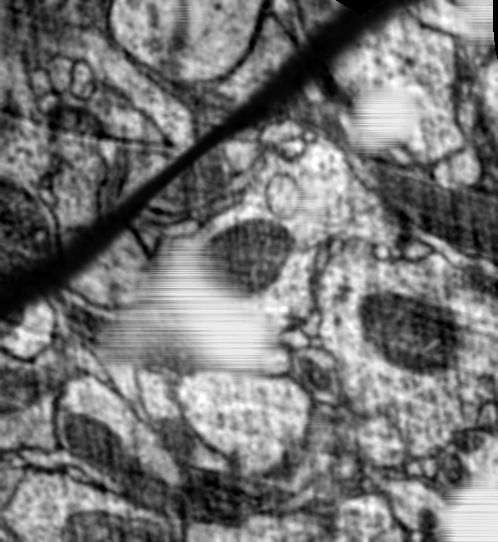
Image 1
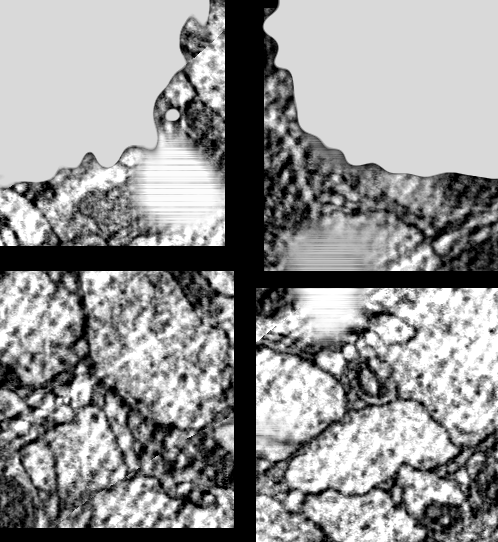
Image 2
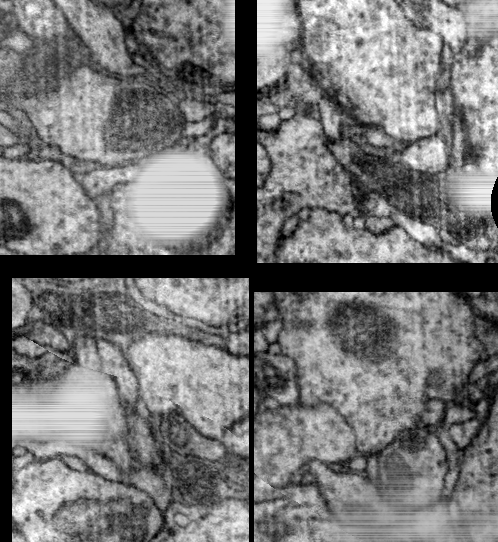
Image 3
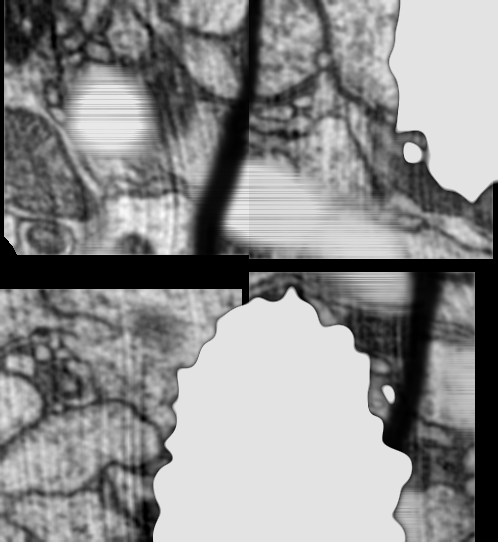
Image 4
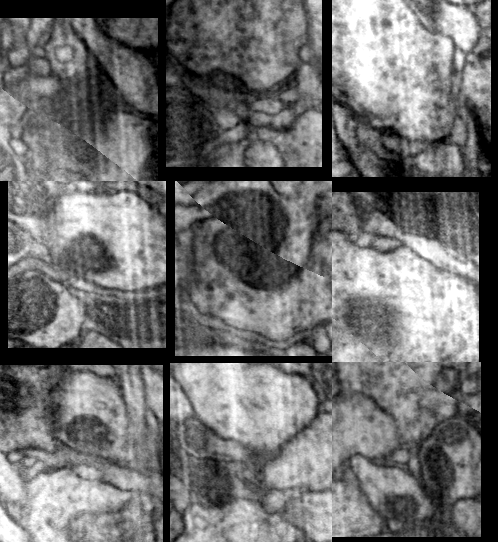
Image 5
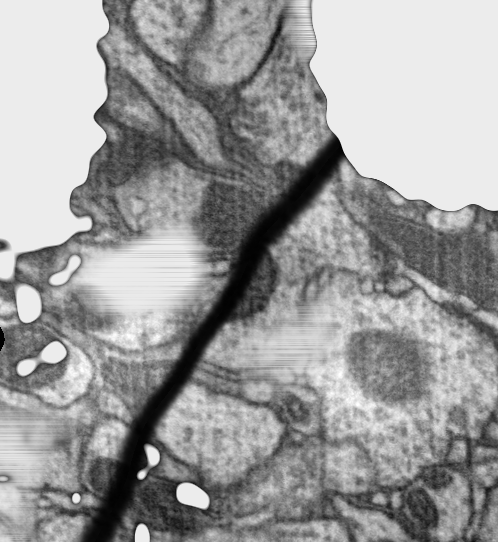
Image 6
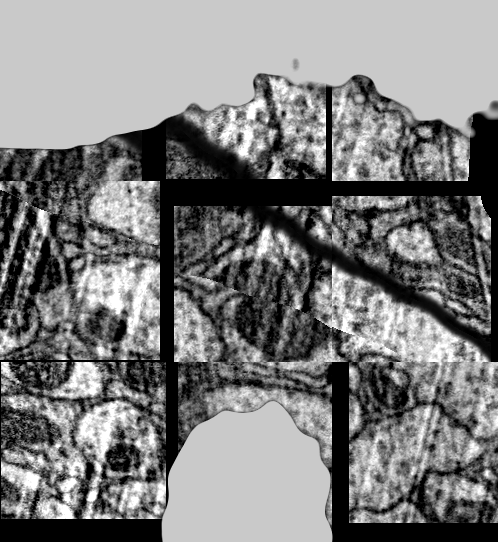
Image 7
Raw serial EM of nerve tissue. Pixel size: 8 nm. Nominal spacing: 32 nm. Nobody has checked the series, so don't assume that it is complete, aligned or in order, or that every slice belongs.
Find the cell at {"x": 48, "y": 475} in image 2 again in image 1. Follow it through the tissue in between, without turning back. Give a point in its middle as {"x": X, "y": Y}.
{"x": 284, "y": 199}

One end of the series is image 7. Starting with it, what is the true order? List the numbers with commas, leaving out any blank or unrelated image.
7, 2, 4, 5, 3, 6, 1

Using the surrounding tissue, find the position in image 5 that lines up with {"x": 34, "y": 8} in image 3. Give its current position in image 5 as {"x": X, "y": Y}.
{"x": 65, "y": 52}

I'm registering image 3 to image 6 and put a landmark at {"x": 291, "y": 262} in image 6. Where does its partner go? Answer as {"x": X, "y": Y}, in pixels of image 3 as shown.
{"x": 270, "y": 203}

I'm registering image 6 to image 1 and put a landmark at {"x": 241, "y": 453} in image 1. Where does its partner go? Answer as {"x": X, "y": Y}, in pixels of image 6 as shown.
{"x": 206, "y": 467}

